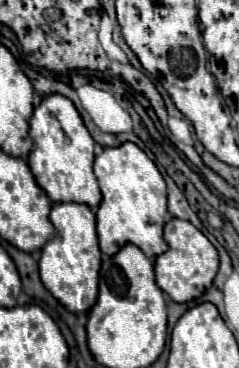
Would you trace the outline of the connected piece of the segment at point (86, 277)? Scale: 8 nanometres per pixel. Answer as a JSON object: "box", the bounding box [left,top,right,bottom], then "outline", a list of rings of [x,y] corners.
{"box":[39,203,101,313],"outline":[[[59,203],[51,209],[51,223],[57,235],[41,249],[39,273],[51,295],[71,313],[87,313],[97,301],[97,283],[101,269],[101,251],[95,231],[95,213],[87,205]]]}

